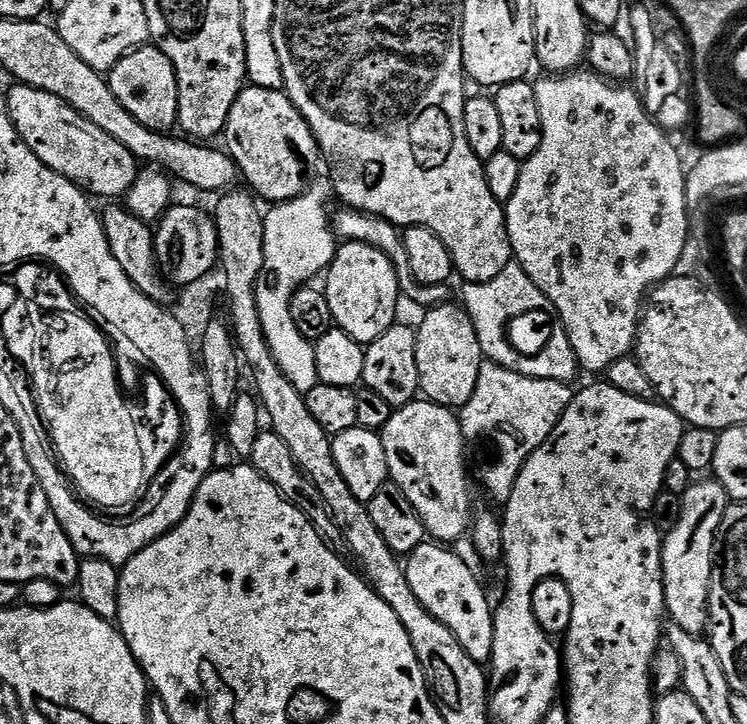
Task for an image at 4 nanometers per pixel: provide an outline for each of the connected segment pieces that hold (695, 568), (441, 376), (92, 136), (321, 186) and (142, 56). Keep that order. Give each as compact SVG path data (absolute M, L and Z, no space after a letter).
M700 478L689 484L682 497L680 516L676 524L663 537L661 564L664 567L665 610L667 617L679 628L695 636L707 633L710 628L710 578L712 577L712 555L718 526L730 506L727 490L715 478Z
M449 302L429 308L416 328L416 345L418 346L418 378L423 399L433 400L444 408L459 410L474 394L474 386L478 386L478 370L486 359L482 346L478 342L478 334L474 330L474 322L469 318L467 310L459 303Z
M13 83L11 87L6 92L10 118L22 142L26 142L26 146L30 146L34 154L38 154L43 164L93 197L127 197L138 175L138 161L134 154L130 154L130 150L126 150L126 146L122 146L122 142L110 138L106 130L94 126L94 122L78 114L78 110L62 102L62 98L46 94L46 90L17 83Z
M313 179L308 189L298 198L276 202L272 208L263 213L264 217L264 261L262 262L262 274L256 283L256 297L258 298L258 318L262 318L262 330L266 330L266 340L270 342L270 348L274 354L274 360L282 366L282 372L286 378L290 378L290 384L294 390L305 393L314 390L314 386L320 383L318 378L318 362L316 361L316 346L308 340L294 326L294 314L290 314L290 302L294 294L305 287L316 275L323 273L328 265L336 257L338 237L332 231L330 211L328 212L328 199L333 199L331 179Z
M133 48L113 66L106 79L110 90L114 90L114 98L118 98L118 102L122 102L128 113L138 118L138 122L142 122L142 126L165 134L171 133L177 127L178 78L170 58L166 58L160 48Z

